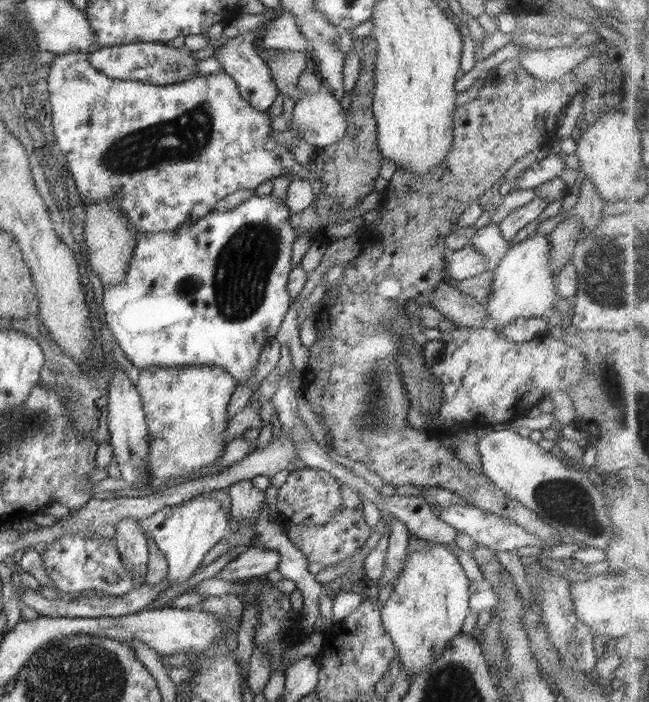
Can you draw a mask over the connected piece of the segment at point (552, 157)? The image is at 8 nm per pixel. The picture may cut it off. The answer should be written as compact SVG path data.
M550 152L546 158L532 164L532 167L518 176L514 182L503 181L500 193L506 195L516 190L537 188L552 178L560 177L566 168L564 160L557 155L557 152Z

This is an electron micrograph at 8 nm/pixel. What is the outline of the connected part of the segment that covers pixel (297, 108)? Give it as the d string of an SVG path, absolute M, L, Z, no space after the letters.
M322 82L319 91L303 93L295 101L292 120L302 133L301 140L320 149L339 142L346 134L347 115L340 101Z

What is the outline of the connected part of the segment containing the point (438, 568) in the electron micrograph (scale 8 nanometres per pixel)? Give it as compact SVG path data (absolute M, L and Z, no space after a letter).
M429 543L429 546L408 555L390 597L381 607L384 628L397 649L401 671L410 674L410 682L416 674L430 668L449 642L462 633L464 620L471 611L471 582L458 557L442 543Z

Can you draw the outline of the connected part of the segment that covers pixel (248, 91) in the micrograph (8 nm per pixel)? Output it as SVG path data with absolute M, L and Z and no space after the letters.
M258 27L256 32L244 31L243 33L239 33L235 37L229 39L226 44L221 45L215 50L213 56L215 56L218 59L218 62L222 65L222 70L232 76L236 81L236 84L238 85L237 89L240 90L241 97L244 98L245 101L248 101L256 110L267 112L268 108L274 104L274 100L276 100L276 96L278 96L280 92L272 78L271 70L266 64L265 56L258 55L258 51L254 49L254 38L256 33L259 31L259 28L260 27Z

